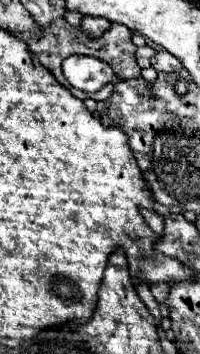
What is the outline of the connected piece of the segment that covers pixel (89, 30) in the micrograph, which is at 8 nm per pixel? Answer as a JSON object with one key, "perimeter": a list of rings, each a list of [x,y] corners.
{"perimeter":[[[84,16],[82,24],[80,24],[80,30],[86,36],[92,36],[92,38],[100,38],[108,28],[110,28],[108,20],[104,20],[104,18],[92,18],[92,16]]]}

